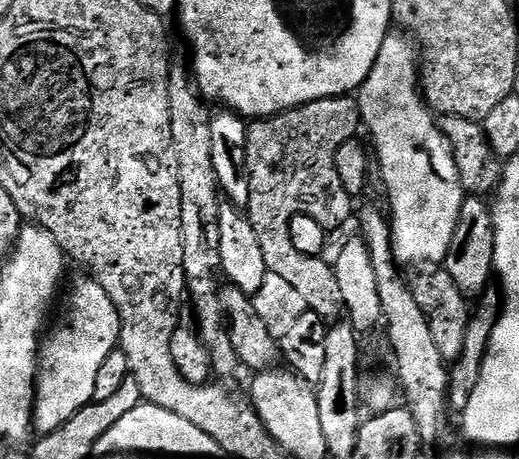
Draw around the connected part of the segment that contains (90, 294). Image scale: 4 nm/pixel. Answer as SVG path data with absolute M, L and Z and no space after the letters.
M91 276L83 277L72 286L60 323L52 331L49 329L40 343L36 402L32 405L32 425L40 436L54 432L93 401L98 370L120 340L119 315L109 296Z

